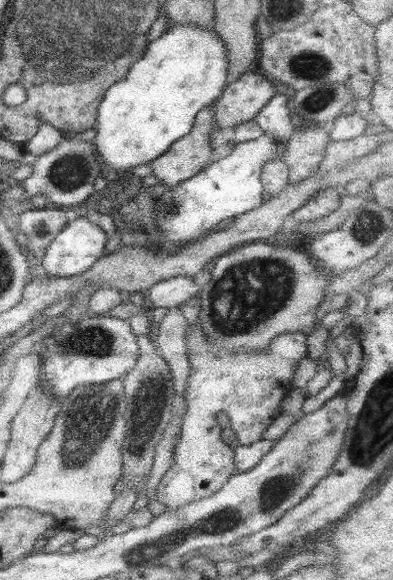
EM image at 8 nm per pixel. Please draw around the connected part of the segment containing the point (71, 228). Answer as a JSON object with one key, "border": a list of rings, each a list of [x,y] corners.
{"border":[[[79,216],[76,220],[71,221],[71,223],[67,223],[55,239],[49,243],[45,253],[40,256],[41,265],[45,267],[47,275],[52,277],[69,278],[74,275],[83,274],[89,271],[89,268],[102,255],[105,255],[106,234],[101,227]]]}

